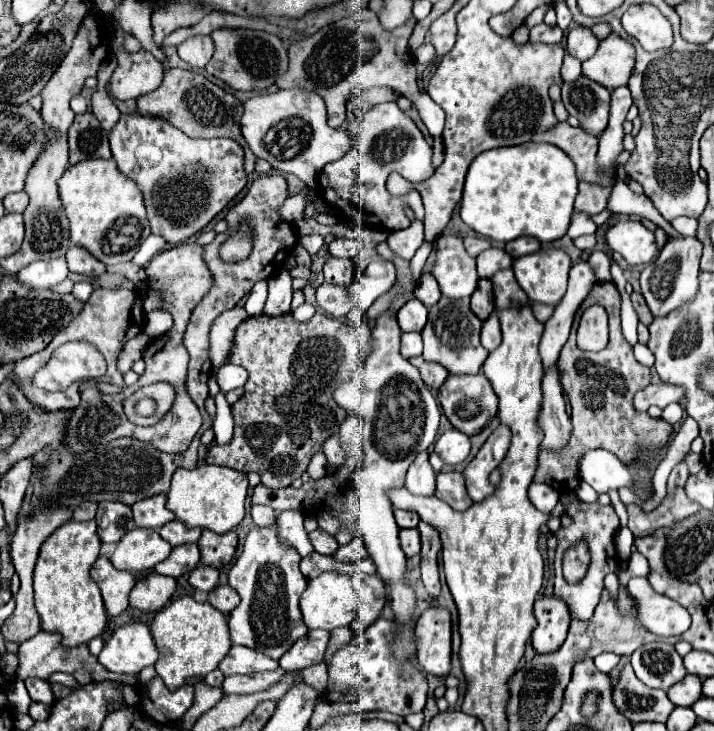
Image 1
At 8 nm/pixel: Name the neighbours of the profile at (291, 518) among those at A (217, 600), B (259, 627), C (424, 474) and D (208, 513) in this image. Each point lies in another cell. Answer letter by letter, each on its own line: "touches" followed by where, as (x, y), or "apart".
A: apart
B: touches (284, 545)
C: apart
D: apart

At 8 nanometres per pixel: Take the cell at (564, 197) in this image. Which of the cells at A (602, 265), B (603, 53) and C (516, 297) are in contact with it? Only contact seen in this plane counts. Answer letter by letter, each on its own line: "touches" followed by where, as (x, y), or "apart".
A: apart
B: apart
C: apart

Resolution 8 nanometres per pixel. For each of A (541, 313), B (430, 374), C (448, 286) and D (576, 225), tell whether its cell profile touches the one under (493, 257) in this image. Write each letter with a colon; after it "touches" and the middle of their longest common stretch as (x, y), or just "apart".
A: apart
B: apart
C: touches (476, 268)
D: apart

